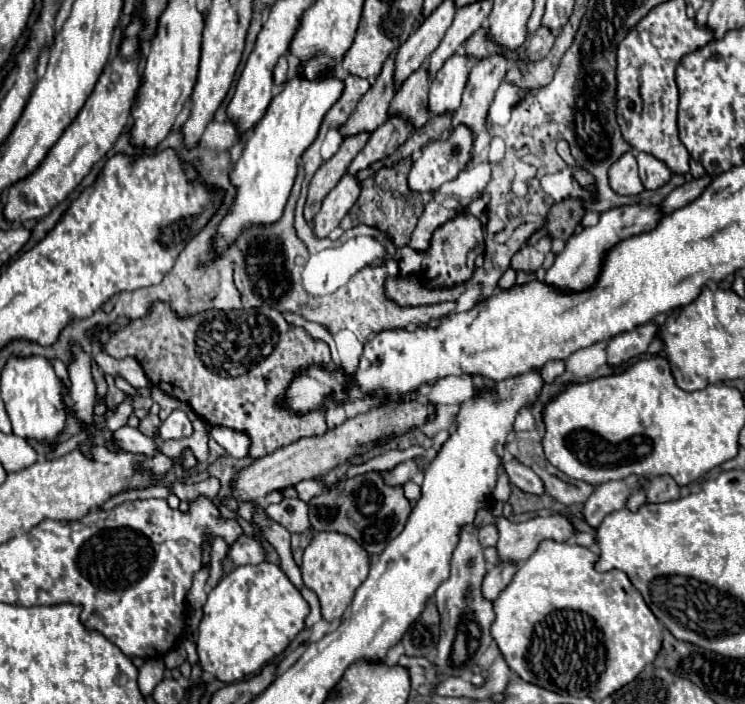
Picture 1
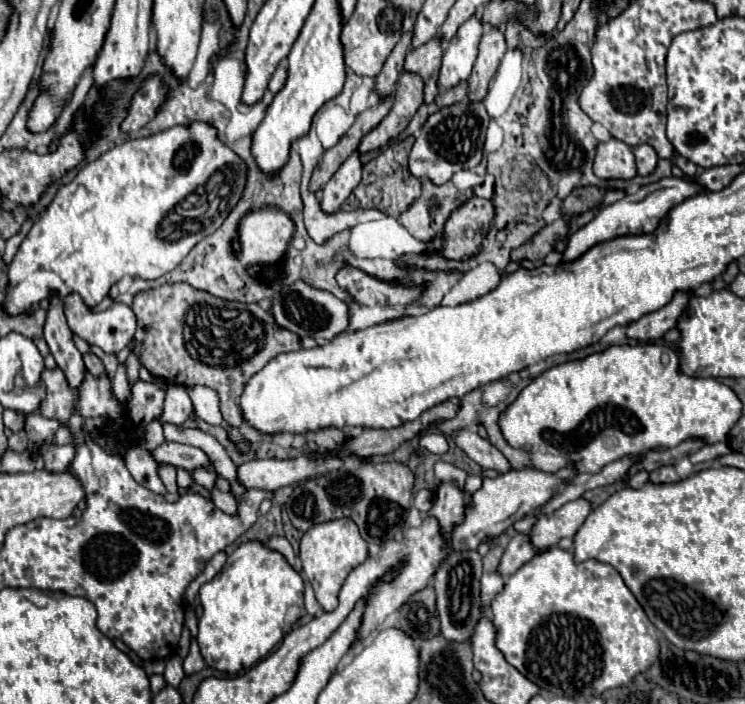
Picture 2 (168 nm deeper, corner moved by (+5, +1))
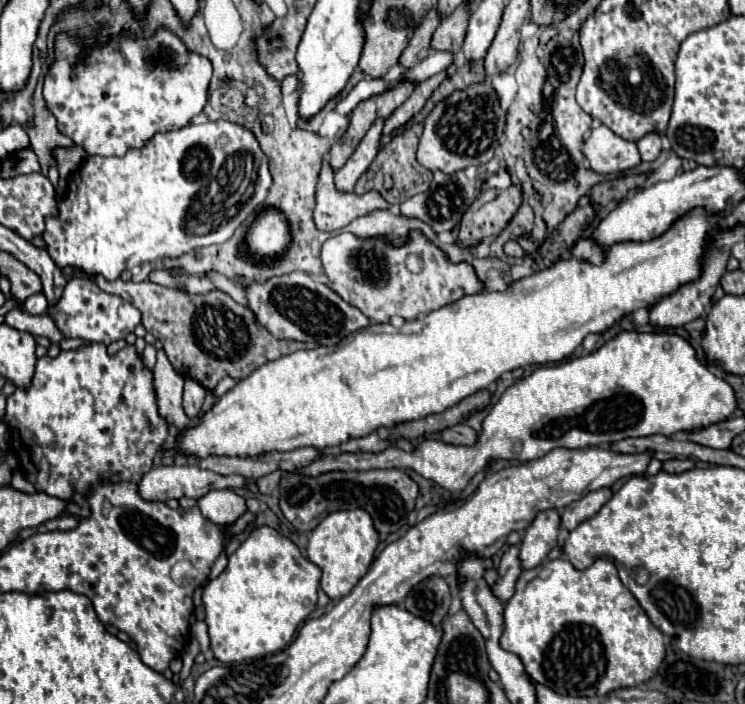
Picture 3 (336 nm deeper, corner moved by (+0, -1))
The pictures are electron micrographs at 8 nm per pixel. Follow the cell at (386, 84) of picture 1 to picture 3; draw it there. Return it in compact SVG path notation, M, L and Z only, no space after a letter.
M437 8L429 10L429 14L425 16L425 20L419 24L419 28L415 30L413 38L409 40L409 46L405 48L405 52L399 58L399 64L405 68L413 68L415 64L419 64L423 58L427 58L427 54L431 52L431 36L437 30L441 22L441 16L437 12Z

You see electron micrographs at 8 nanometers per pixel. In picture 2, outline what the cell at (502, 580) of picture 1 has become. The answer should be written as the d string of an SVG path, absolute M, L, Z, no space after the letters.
M518 534L510 540L510 544L506 546L502 558L500 558L500 564L498 564L498 574L500 576L510 576L514 574L522 564L526 564L532 556L536 554L536 550L532 548L530 540L526 534Z

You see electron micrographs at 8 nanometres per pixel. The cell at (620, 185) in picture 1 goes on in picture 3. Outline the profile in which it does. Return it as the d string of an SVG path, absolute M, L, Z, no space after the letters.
M605 124L591 130L585 138L583 154L591 164L591 170L599 174L617 174L635 168L641 162L637 144L617 136Z

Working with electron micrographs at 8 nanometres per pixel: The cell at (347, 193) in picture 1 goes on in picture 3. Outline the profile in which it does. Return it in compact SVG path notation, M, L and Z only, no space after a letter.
M385 118L375 120L375 124L369 128L365 138L359 142L359 146L355 148L351 158L335 172L335 182L337 182L339 190L353 190L357 178L369 168L369 164L377 156L379 146L381 146L383 122L385 122Z

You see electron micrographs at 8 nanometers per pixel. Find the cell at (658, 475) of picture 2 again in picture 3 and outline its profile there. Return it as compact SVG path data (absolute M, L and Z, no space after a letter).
M667 460L667 462L663 462L663 470L669 474L679 474L679 472L685 472L691 468L695 468L693 460Z

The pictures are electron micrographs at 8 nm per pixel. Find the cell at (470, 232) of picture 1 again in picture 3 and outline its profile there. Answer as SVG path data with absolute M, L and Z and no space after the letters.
M519 184L505 190L485 190L465 212L461 220L461 240L479 242L485 236L499 234L523 202Z

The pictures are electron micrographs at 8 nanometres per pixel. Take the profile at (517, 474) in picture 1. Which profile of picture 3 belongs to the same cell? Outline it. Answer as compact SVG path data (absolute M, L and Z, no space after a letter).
M457 424L457 426L445 428L441 432L441 440L449 442L449 444L455 444L455 446L459 446L459 444L471 446L477 440L477 432L473 428L469 428L467 424Z

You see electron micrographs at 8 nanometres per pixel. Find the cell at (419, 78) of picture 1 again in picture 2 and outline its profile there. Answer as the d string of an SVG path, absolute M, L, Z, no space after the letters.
M432 38L430 42L422 44L420 48L414 48L406 54L404 72L414 72L424 82L424 104L432 104L438 88L436 88L436 72L440 70L440 56L442 56L442 44L440 38Z

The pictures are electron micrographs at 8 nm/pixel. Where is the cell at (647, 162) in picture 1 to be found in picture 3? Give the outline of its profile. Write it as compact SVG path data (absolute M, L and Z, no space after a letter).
M649 132L641 140L637 140L637 148L641 152L641 160L651 162L659 156L661 152L661 134L659 132Z

